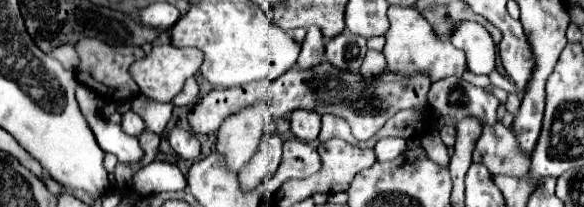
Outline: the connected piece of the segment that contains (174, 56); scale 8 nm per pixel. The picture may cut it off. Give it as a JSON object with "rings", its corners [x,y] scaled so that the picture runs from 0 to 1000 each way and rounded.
{"rings":[[[264,217],[260,246],[223,314],[223,362],[236,401],[240,440],[274,498],[291,498],[308,440],[322,372],[332,372],[346,314],[346,246],[339,237],[305,237],[298,217]]]}

